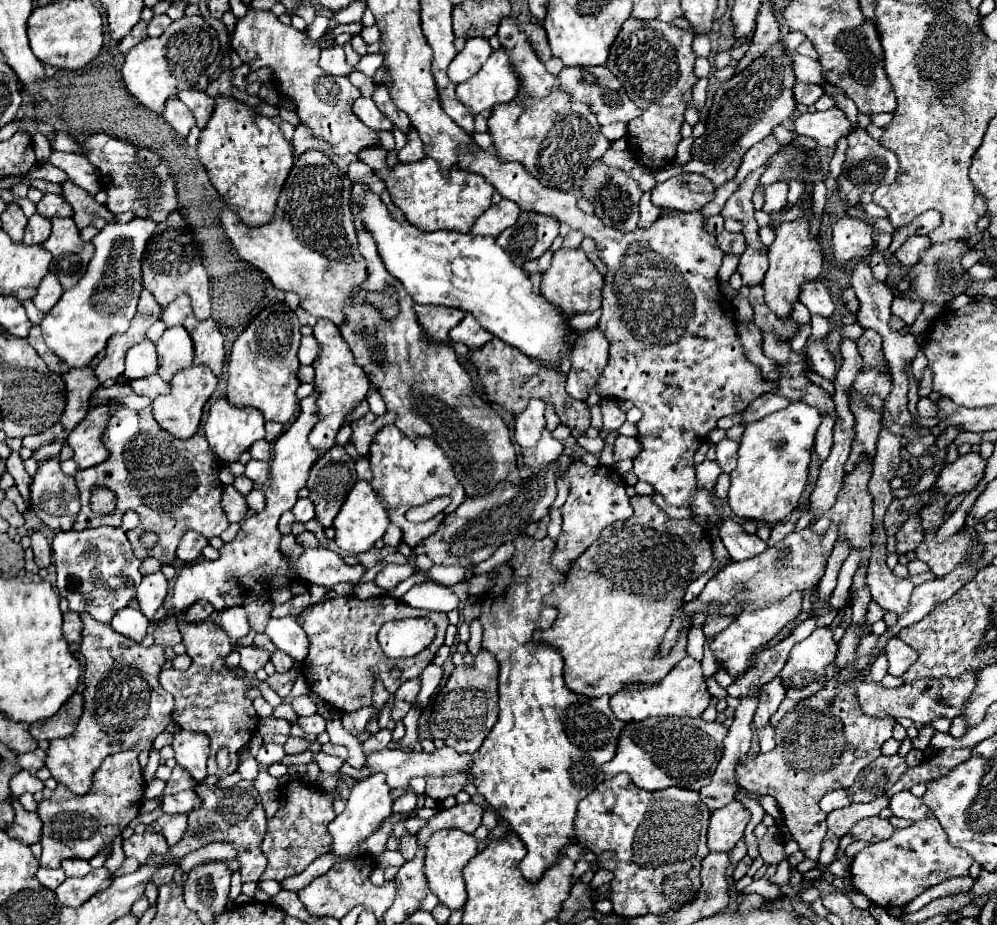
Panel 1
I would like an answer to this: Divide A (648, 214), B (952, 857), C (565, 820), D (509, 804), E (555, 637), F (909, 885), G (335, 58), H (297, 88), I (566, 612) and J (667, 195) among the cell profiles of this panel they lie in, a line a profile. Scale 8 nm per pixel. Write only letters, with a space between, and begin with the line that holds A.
A
B F
C D
E I
G
H
J

